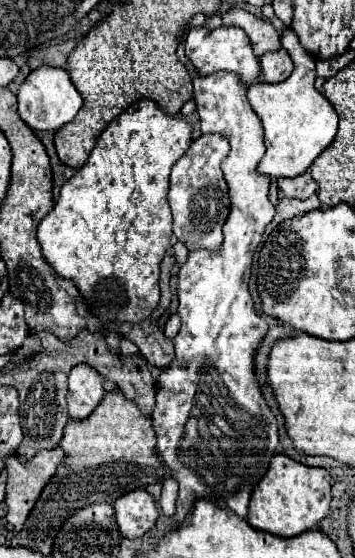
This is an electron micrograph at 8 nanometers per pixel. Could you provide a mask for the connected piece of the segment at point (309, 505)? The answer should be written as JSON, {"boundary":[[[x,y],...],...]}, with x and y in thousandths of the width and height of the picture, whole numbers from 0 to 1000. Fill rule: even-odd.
{"boundary":[[[777,814],[755,835],[755,846],[738,853],[727,871],[710,878],[699,939],[721,950],[761,953],[777,961],[839,961],[862,950],[896,943],[896,935],[930,914],[930,849],[913,839],[856,835],[811,817]]]}

